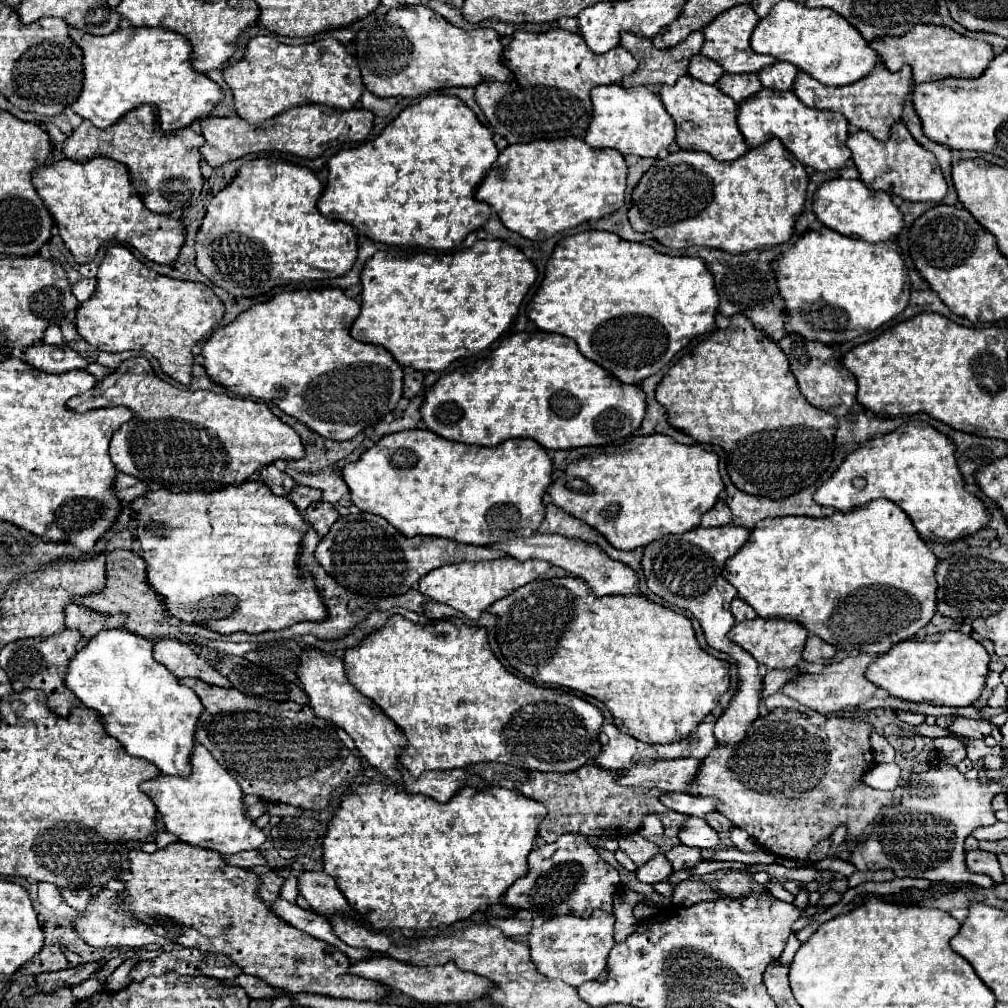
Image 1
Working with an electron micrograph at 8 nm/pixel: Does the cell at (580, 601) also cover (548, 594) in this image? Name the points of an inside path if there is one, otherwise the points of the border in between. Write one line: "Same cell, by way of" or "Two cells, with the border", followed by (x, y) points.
Same cell, by way of (564, 603)

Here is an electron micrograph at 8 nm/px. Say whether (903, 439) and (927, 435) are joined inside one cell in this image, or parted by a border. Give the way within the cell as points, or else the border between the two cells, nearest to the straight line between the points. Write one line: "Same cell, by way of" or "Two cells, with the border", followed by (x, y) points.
Same cell, by way of (917, 437), (926, 434)

